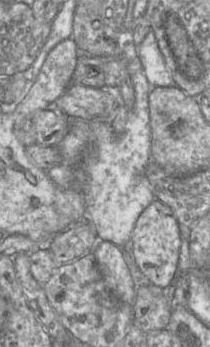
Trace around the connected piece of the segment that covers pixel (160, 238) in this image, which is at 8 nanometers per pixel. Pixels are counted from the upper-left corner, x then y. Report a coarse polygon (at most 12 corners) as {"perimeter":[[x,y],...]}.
{"perimeter":[[155,199],[132,233],[148,283],[169,290],[182,237],[173,211]]}

